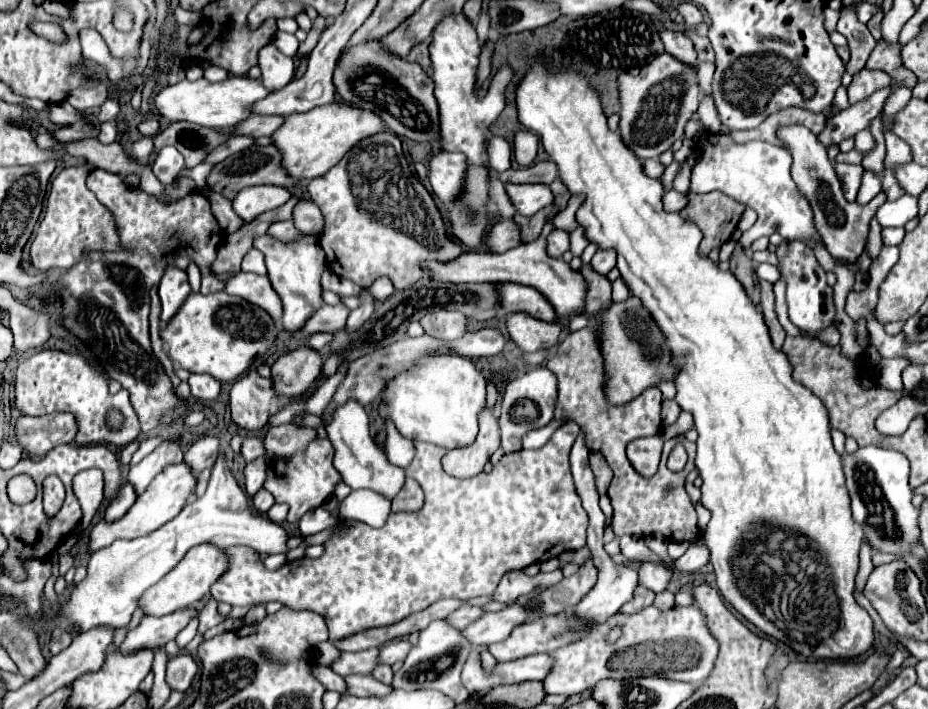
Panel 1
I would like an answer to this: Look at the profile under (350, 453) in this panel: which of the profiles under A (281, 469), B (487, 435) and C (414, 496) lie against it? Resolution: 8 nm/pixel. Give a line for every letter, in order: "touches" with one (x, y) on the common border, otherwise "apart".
A: touches (333, 457)
B: apart
C: touches (402, 488)

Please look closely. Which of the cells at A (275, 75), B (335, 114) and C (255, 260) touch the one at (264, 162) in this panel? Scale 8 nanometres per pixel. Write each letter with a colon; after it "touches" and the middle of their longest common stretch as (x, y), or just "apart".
A: apart
B: touches (282, 163)
C: apart

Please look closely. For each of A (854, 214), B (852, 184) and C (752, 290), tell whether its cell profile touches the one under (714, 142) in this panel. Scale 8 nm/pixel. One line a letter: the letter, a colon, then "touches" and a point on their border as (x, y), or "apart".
A: touches (800, 191)
B: apart
C: touches (742, 247)

